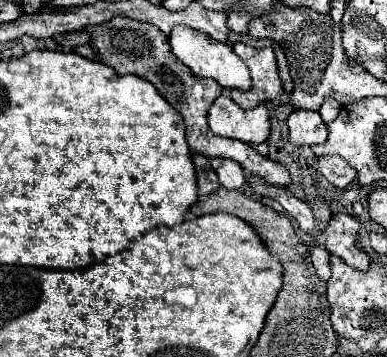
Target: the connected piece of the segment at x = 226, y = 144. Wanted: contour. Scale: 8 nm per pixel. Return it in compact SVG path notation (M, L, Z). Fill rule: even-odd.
M116 16L116 20L108 20L108 24L100 24L96 28L84 28L84 30L92 36L90 46L102 62L108 62L118 74L134 74L134 76L140 76L154 84L158 94L184 118L186 136L188 136L186 142L188 142L190 150L204 154L208 158L216 158L216 156L230 158L230 160L238 162L246 172L260 176L262 180L266 180L274 186L290 184L290 174L284 166L272 162L266 156L260 156L256 150L252 150L248 144L244 144L240 140L222 138L222 136L212 134L212 130L208 128L208 122L206 122L206 114L208 114L208 108L212 106L212 102L224 92L224 88L214 84L214 80L204 80L204 78L192 76L192 72L188 72L188 68L184 68L184 64L180 64L180 60L174 56L174 52L168 44L168 36L164 36L158 28L152 28L152 24L144 24L140 20L128 20L126 16Z

